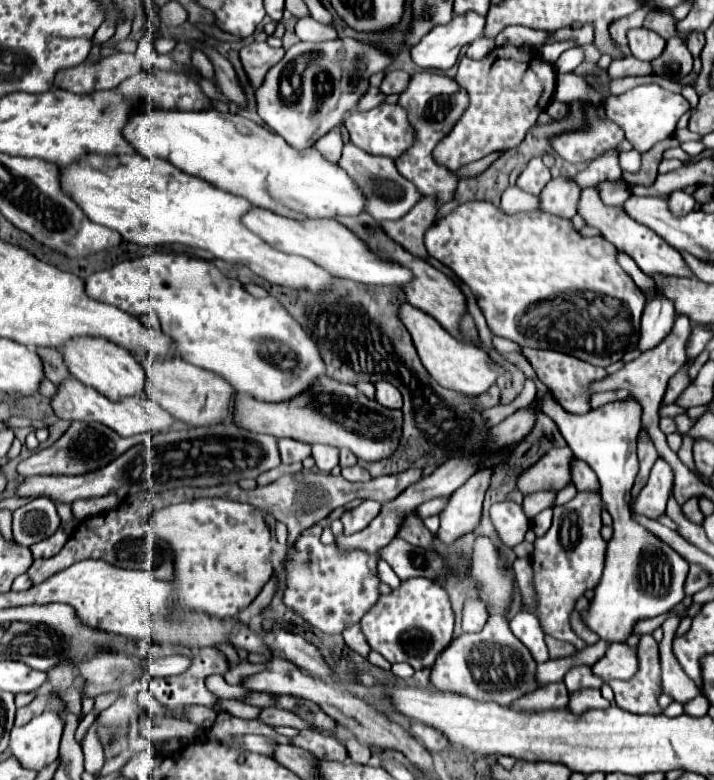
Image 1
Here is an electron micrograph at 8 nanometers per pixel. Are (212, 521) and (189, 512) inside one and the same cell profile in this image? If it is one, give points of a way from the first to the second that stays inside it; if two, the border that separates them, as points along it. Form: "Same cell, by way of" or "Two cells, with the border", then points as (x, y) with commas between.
Same cell, by way of (204, 511)

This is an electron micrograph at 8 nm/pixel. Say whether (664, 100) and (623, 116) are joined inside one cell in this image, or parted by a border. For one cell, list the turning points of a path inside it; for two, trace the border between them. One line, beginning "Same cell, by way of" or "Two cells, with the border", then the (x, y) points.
Same cell, by way of (646, 111)

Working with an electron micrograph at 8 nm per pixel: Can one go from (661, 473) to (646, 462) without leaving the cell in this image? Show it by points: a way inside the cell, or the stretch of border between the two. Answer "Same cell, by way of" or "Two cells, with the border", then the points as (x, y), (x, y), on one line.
Two cells, with the border (631, 507), (633, 506), (635, 499), (639, 496), (641, 489), (647, 484), (650, 471), (653, 468), (655, 461), (657, 461), (659, 457)

